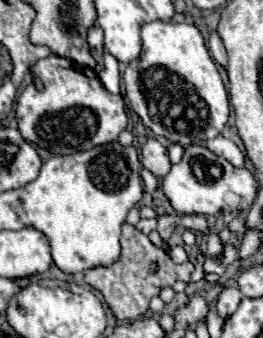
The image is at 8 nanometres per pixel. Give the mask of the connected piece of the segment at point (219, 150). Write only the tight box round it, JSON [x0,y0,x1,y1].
[206,136,244,168]

